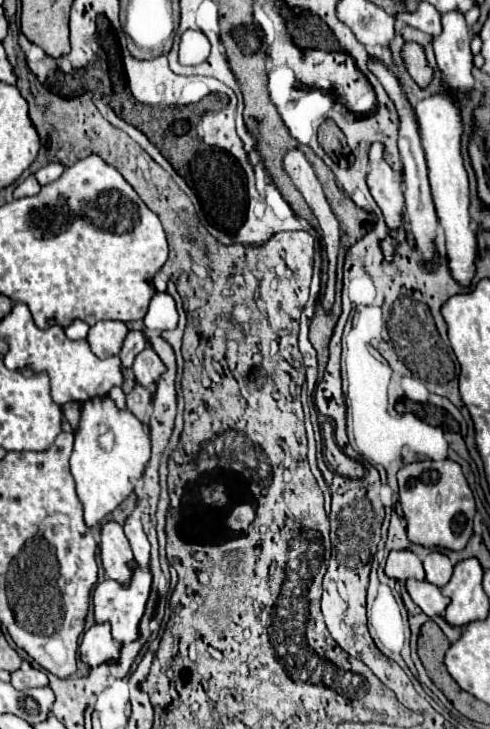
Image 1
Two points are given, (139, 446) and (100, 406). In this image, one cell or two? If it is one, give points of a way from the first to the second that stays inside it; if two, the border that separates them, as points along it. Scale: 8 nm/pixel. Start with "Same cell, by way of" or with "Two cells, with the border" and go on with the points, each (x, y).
Same cell, by way of (116, 425)

